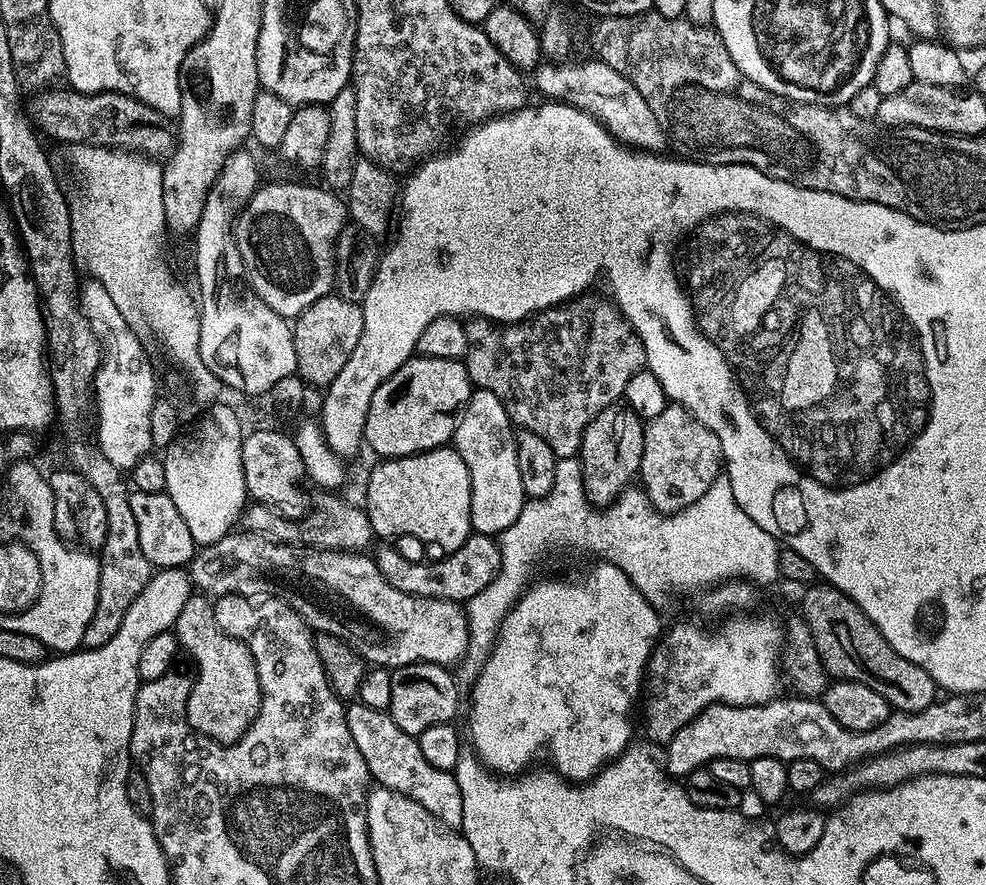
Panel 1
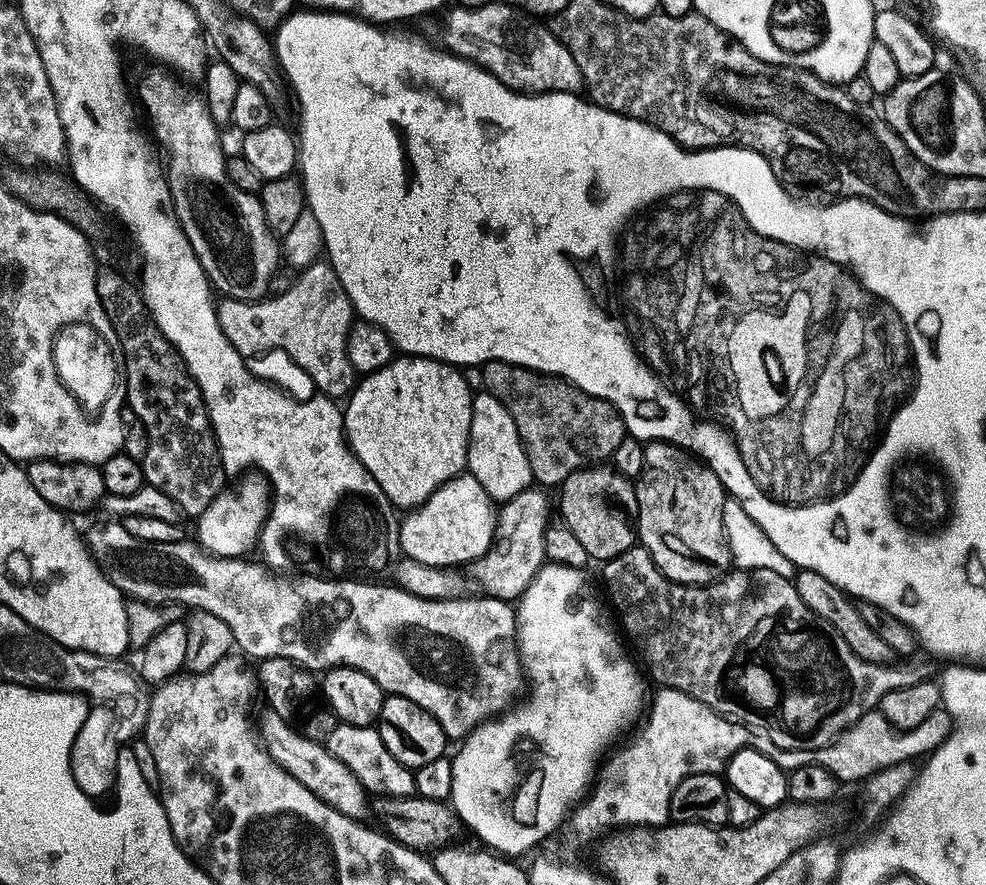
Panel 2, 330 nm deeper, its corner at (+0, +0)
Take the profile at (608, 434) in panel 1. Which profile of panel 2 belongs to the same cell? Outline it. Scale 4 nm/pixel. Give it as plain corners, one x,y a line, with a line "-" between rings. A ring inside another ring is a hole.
589,466
579,468
570,478
559,485
560,514
562,522
578,538
586,554
593,560
607,562
618,554
630,550
637,543
638,536
634,524
628,521
627,510
632,518
639,517
640,507
633,481
621,475
612,466
-
608,467
608,468
604,468

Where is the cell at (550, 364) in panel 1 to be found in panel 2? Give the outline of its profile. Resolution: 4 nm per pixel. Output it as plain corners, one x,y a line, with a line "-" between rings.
490,360
483,370
484,388
503,402
518,426
537,485
559,486
579,468
607,461
626,438
624,419
609,400
591,396
558,376
519,368
504,360

